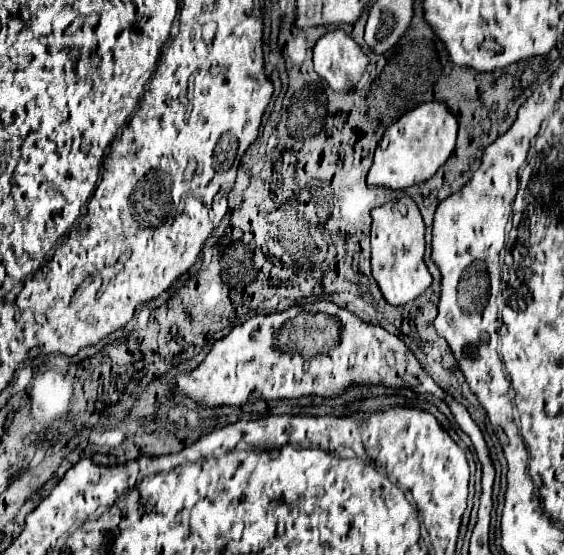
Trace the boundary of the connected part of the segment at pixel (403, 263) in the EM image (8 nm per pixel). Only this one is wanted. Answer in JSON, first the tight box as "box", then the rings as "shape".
{"box":[370,198,432,306],"shape":[[[402,198],[406,204],[406,214],[394,212],[394,202],[386,202],[370,212],[372,218],[370,232],[372,274],[392,306],[404,306],[410,300],[418,298],[430,284],[432,276],[424,264],[424,218],[412,198]]]}

